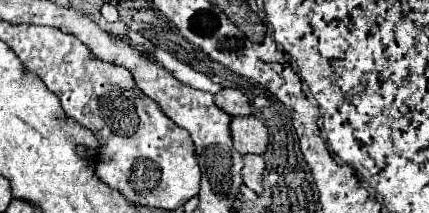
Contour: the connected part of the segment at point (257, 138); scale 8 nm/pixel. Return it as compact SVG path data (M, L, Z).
M253 114L231 118L229 128L231 128L233 146L237 152L241 152L241 154L247 154L247 152L263 154L267 150L267 142L269 142L267 128Z

